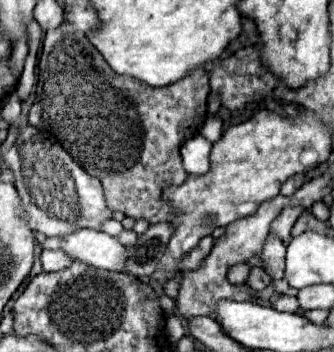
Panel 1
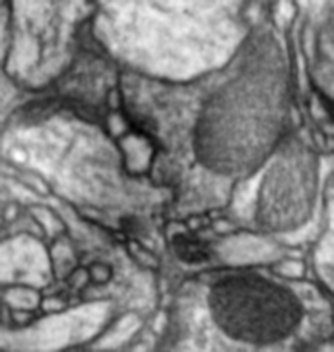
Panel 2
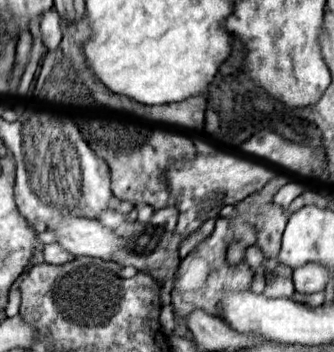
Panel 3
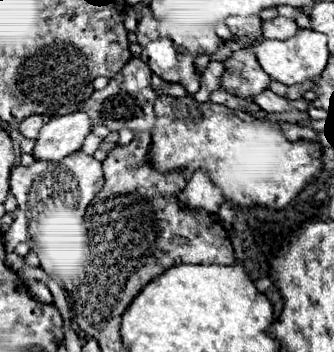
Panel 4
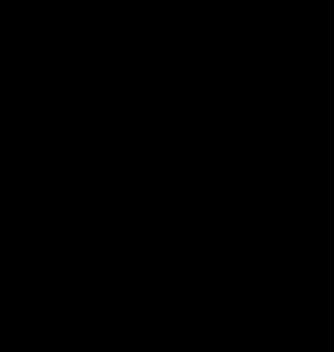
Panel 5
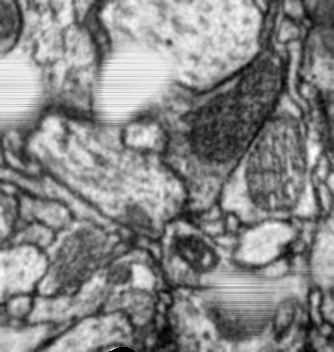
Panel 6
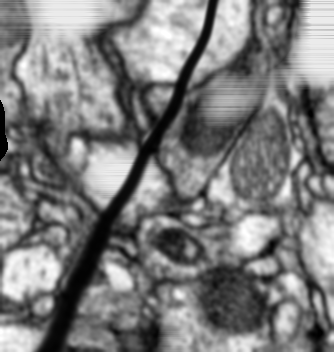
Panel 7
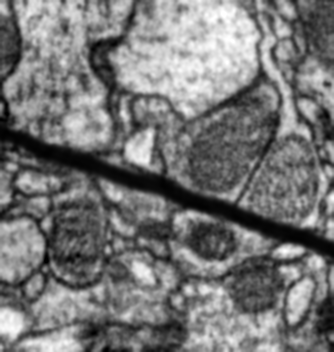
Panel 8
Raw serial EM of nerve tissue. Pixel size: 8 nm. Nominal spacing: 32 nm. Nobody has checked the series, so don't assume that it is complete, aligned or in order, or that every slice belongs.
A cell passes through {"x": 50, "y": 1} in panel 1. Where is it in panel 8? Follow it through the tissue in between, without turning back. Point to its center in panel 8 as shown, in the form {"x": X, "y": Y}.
{"x": 287, "y": 49}

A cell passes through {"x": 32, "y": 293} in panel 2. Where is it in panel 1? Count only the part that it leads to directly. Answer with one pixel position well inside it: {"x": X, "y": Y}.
{"x": 325, "y": 296}

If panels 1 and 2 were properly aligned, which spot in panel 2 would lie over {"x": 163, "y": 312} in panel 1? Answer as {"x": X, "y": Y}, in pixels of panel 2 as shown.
{"x": 171, "y": 306}

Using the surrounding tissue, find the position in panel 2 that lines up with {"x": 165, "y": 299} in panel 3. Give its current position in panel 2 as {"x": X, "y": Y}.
{"x": 165, "y": 304}

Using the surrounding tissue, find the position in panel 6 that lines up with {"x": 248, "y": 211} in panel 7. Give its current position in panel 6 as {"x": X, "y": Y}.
{"x": 267, "y": 219}

